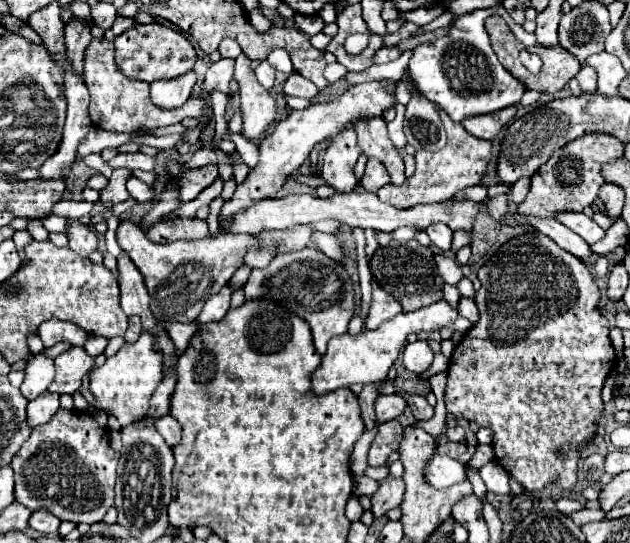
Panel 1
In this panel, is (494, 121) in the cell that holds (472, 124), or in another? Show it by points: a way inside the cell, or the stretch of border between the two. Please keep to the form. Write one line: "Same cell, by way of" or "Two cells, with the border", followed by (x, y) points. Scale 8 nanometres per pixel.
Same cell, by way of (483, 124)

